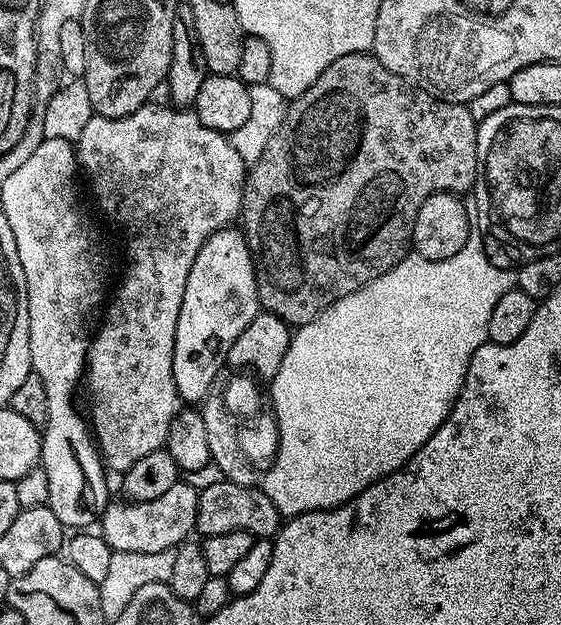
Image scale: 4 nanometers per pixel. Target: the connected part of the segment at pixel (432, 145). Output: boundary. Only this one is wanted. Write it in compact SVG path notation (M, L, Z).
M374 53L350 54L333 60L333 64L329 64L329 68L325 68L325 72L317 76L314 84L286 107L283 122L273 132L272 139L261 153L261 158L248 169L247 181L243 183L241 229L251 249L251 259L255 265L260 307L279 317L291 328L298 328L309 324L321 311L329 308L337 300L357 292L365 284L377 280L377 276L389 272L389 268L393 268L412 249L411 233L421 204L425 204L425 200L431 194L442 192L463 196L474 187L478 131L479 127L466 104L444 102L442 98L435 98L429 92L417 89L401 76L389 72L389 68L385 68L385 64L381 64Z

